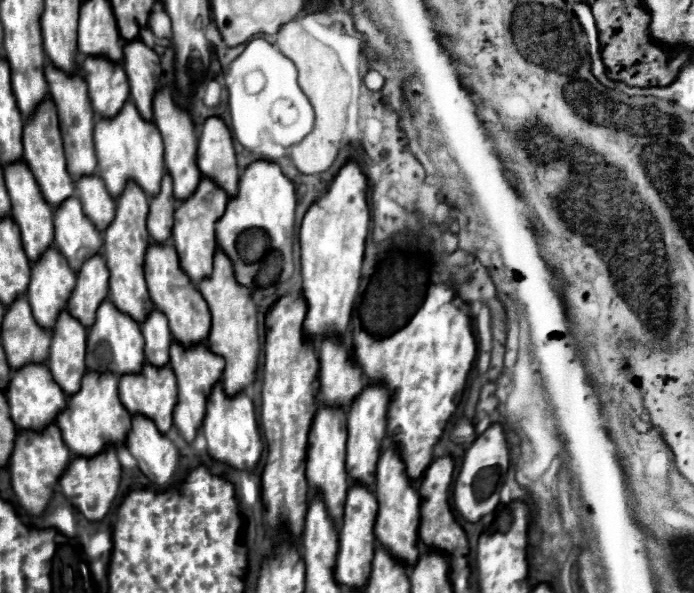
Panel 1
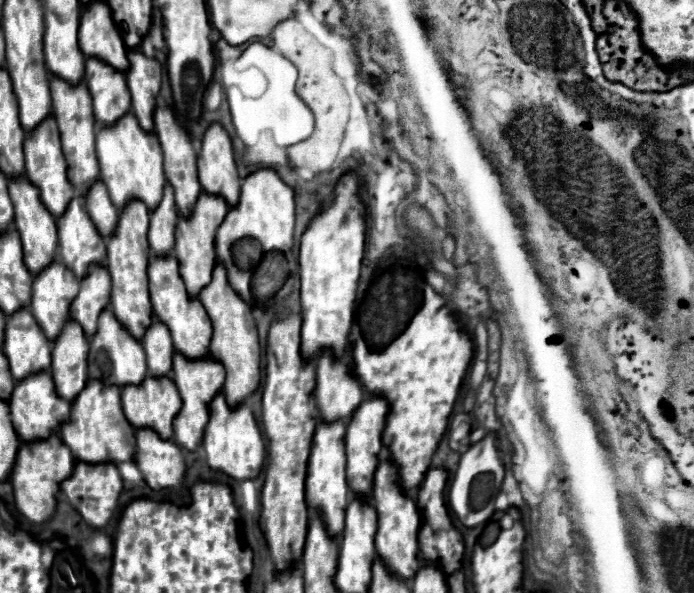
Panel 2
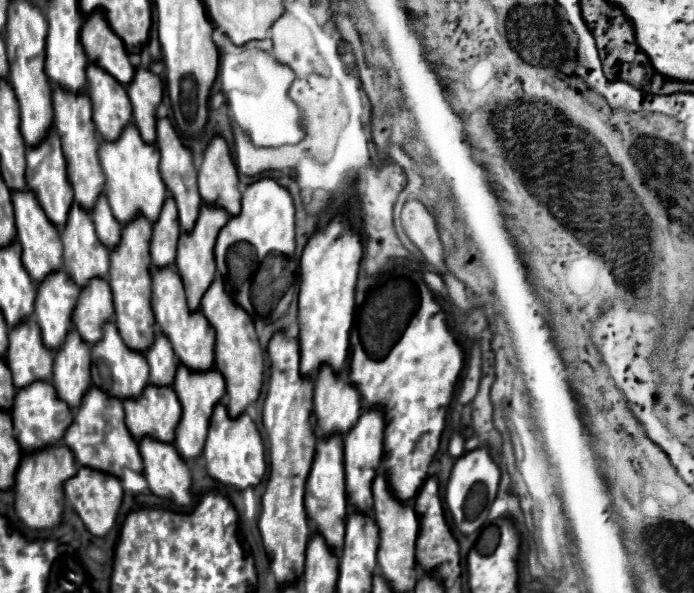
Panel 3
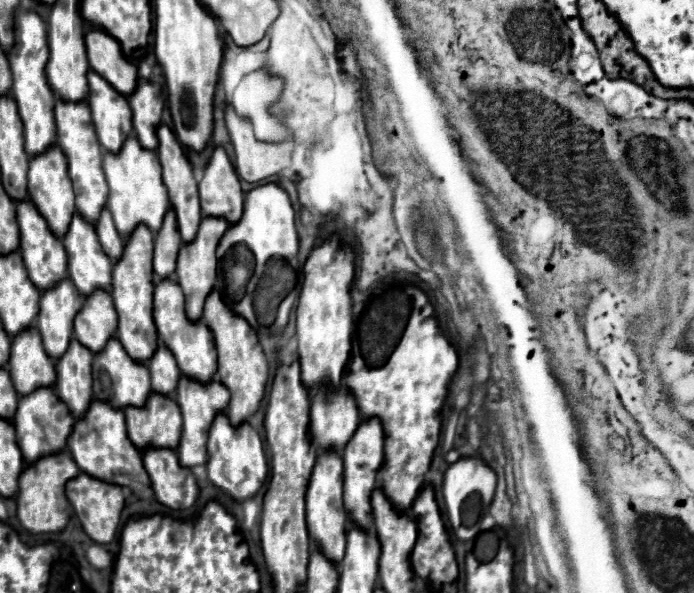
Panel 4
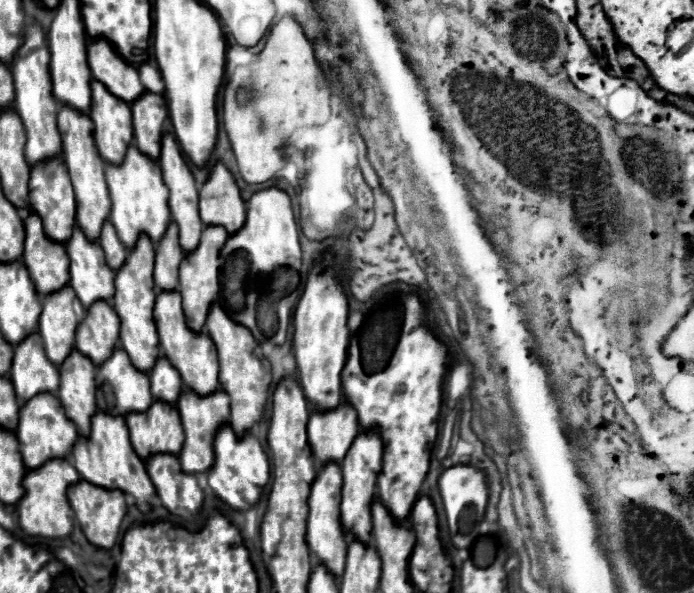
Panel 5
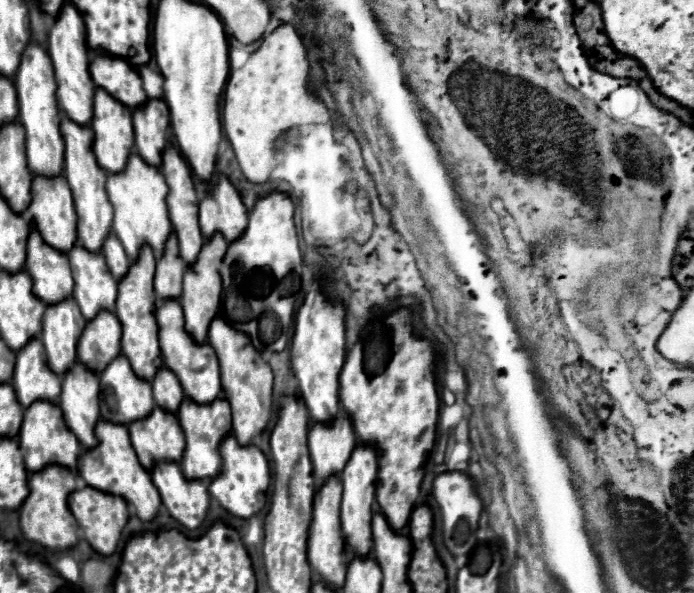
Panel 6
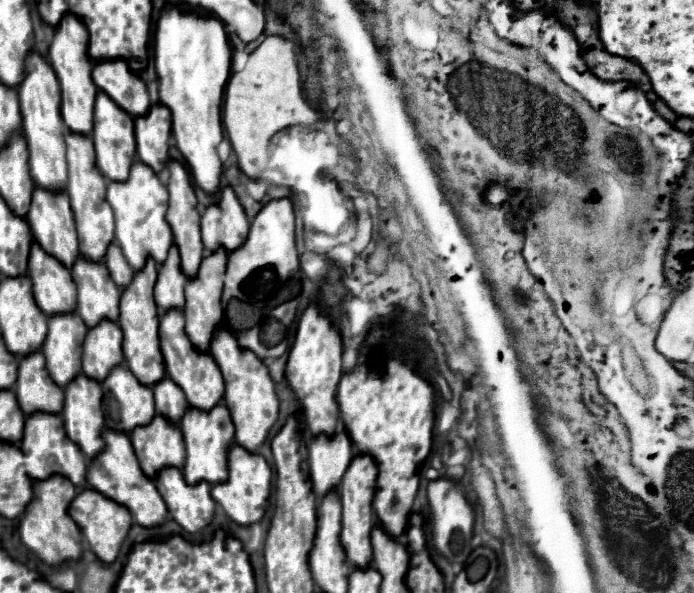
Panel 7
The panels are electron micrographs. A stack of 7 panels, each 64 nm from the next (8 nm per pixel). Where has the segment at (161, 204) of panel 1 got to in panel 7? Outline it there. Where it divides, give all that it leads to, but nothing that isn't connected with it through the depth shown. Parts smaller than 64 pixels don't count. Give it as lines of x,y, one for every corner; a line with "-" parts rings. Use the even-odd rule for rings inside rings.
172,244
168,250
168,258
158,268
158,280
154,288
154,298
160,312
166,312
170,308
178,310
184,308
184,286
186,286
186,276
182,274
180,268
178,248

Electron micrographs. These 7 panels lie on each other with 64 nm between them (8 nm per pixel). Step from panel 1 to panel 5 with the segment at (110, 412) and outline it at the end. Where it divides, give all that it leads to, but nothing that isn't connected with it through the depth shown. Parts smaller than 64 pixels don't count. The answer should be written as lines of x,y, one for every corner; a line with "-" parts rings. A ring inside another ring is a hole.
96,410
90,422
90,436
76,438
76,448
72,448
72,464
84,480
104,486
108,490
122,490
132,494
136,498
136,506
142,512
150,508
150,498
156,494
156,490
146,472
144,462
136,456
130,444
126,420
120,420
120,416
108,416
106,412

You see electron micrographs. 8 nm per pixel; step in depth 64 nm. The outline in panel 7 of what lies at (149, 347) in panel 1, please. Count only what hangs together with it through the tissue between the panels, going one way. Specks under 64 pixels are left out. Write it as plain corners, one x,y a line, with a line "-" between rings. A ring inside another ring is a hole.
164,376
164,384
156,384
154,390
154,402
156,402
156,412
170,418
172,422
178,422
188,408
188,402
184,400
184,392

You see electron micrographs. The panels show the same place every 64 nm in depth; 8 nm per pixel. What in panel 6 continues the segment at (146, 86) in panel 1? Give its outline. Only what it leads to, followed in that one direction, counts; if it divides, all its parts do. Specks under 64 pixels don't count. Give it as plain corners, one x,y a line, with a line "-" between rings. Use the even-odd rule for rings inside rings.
150,98
140,112
132,112
136,152
152,166
162,164
168,120
168,106
162,98

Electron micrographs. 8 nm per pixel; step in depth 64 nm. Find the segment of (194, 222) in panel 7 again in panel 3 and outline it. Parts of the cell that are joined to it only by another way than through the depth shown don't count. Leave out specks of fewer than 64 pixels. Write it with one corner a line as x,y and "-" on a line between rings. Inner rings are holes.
158,118
156,120
156,144
160,148
160,172
162,178
166,182
166,188
172,192
176,208
178,208
178,220
180,226
184,230
192,230
196,218
198,218
198,210
200,210
200,192
198,192
198,184
196,184
196,168
194,168
194,158
190,148
184,144
182,136
176,132
176,128
172,126
170,118

